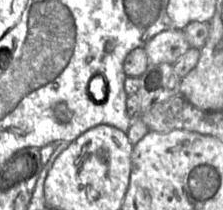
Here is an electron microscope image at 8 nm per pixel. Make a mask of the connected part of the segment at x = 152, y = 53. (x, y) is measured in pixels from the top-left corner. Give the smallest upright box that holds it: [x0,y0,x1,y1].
[145,30,190,64]

